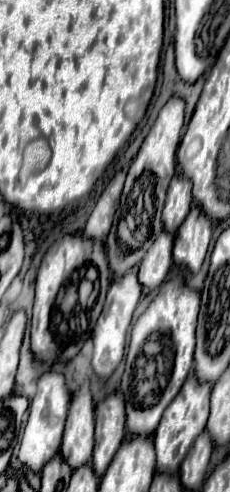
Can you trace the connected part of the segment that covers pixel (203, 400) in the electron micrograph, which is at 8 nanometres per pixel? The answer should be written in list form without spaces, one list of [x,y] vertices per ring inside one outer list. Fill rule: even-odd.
[[[189,375],[177,397],[171,401],[171,405],[165,409],[163,419],[155,431],[155,451],[157,451],[157,471],[159,473],[179,473],[181,461],[185,459],[187,451],[195,443],[197,435],[205,431],[207,417],[209,417],[209,395],[211,385],[199,385],[195,375]]]

